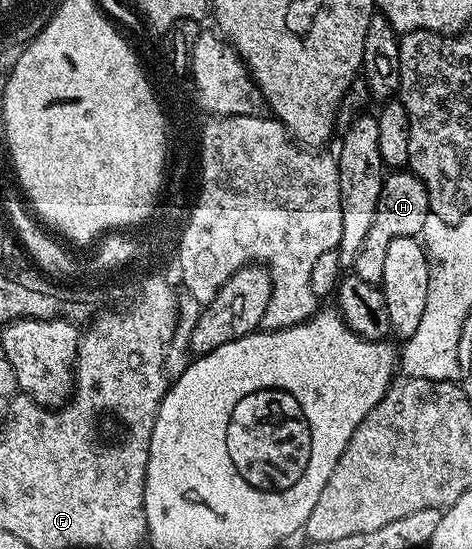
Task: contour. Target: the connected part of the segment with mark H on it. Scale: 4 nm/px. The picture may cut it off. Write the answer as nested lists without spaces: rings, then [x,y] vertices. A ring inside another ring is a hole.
[[[410,171],[389,172],[382,183],[382,195],[378,195],[374,223],[370,223],[370,231],[362,242],[354,262],[355,277],[371,285],[380,285],[382,270],[386,267],[386,251],[390,243],[403,237],[419,238],[425,232],[429,220],[428,196],[422,179],[418,179]]]

